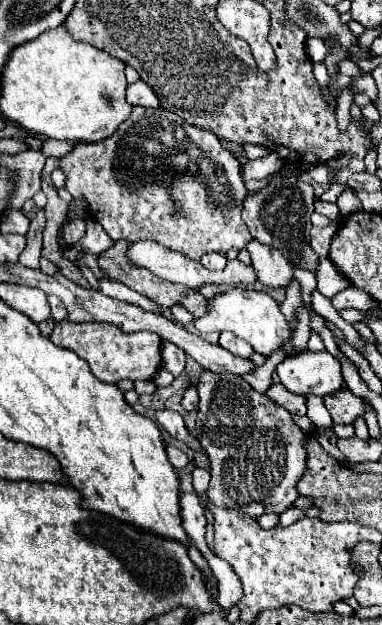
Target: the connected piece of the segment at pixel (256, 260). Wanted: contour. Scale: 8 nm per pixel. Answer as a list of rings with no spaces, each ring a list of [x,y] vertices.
[[[252,239],[246,245],[250,257],[252,257],[252,267],[256,271],[256,277],[270,287],[286,287],[292,279],[292,265],[284,259],[280,251],[274,247],[268,247],[256,239]]]

